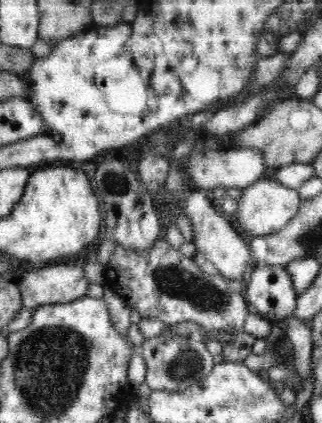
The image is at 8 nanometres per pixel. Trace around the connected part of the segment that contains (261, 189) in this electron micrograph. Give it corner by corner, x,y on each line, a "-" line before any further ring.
265,176
246,186
238,201
237,212
234,216
237,224
234,226
239,226
237,231
251,238
272,235
280,231
299,212
303,202
298,189
289,188
271,176

